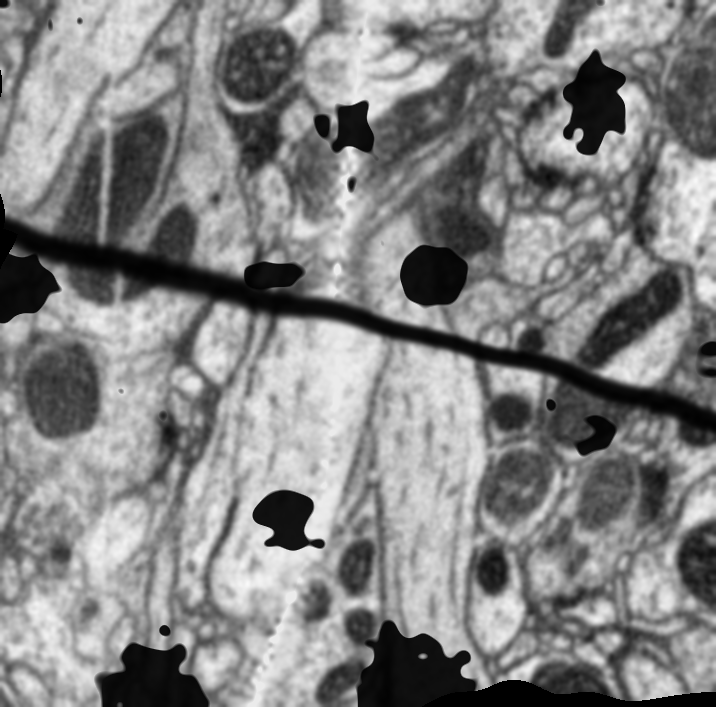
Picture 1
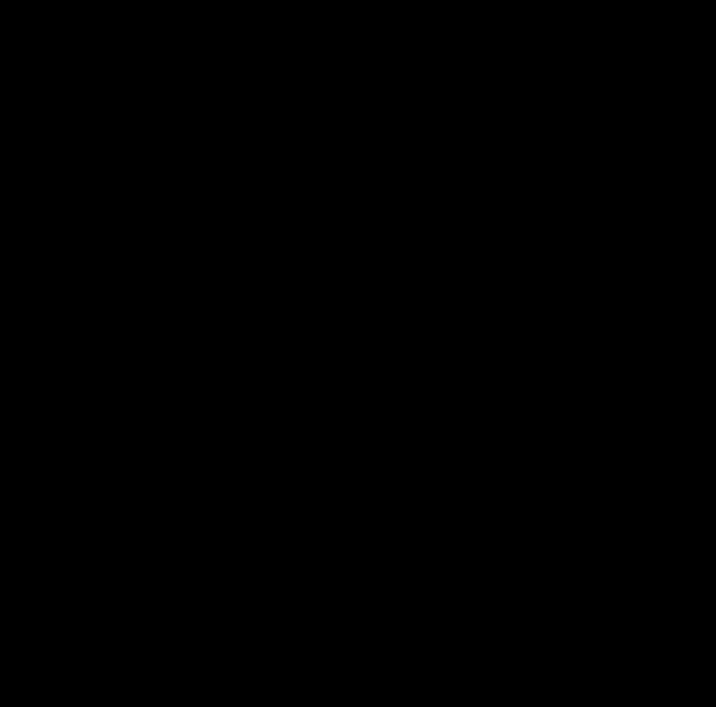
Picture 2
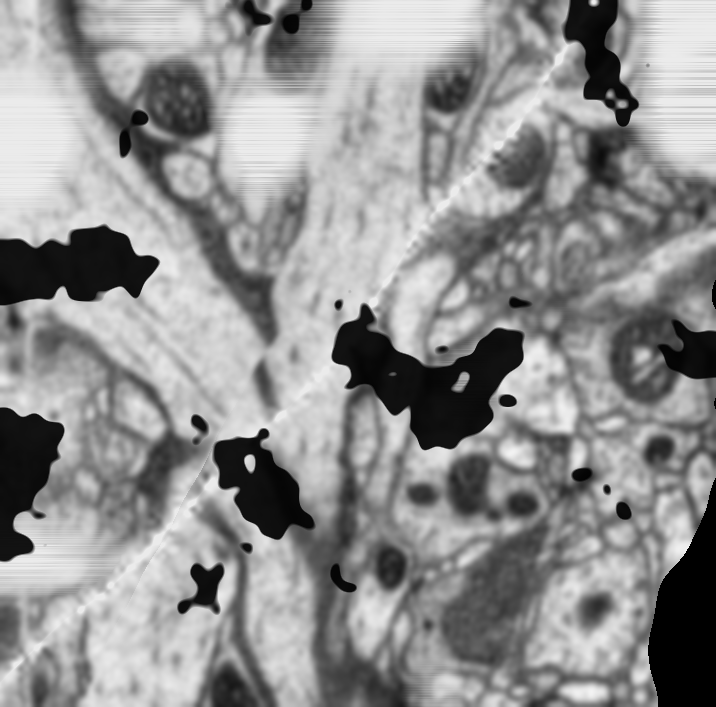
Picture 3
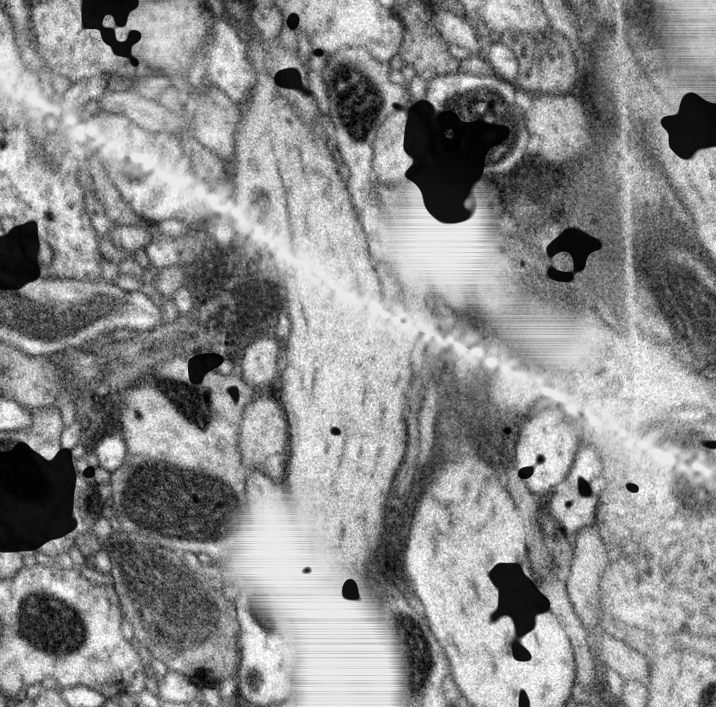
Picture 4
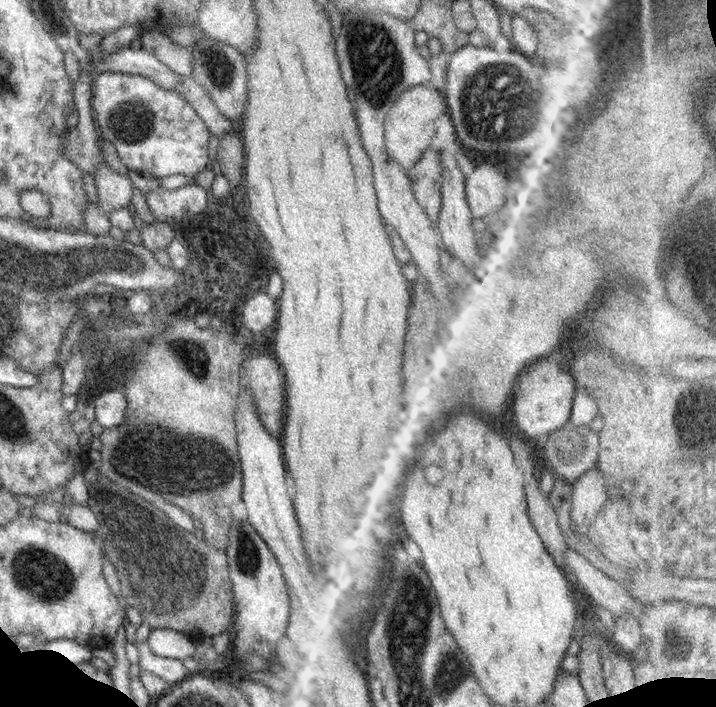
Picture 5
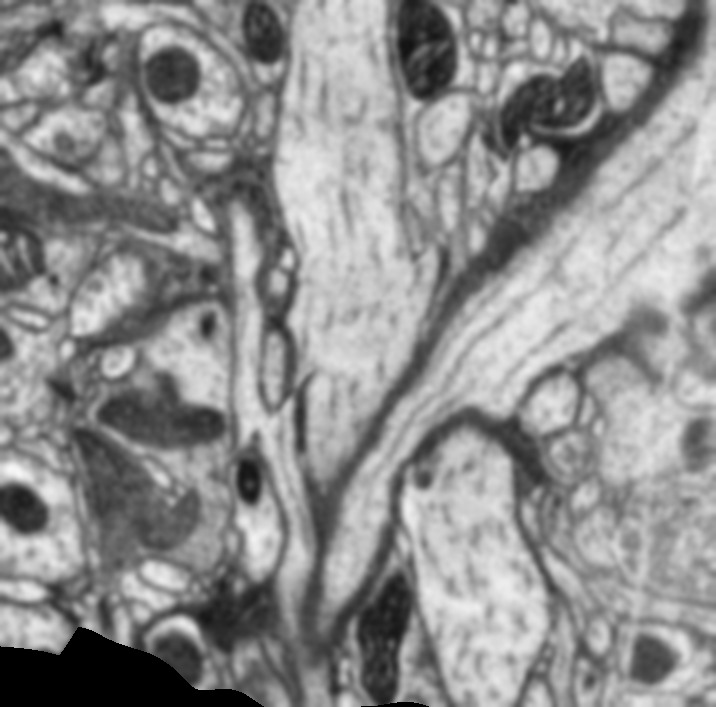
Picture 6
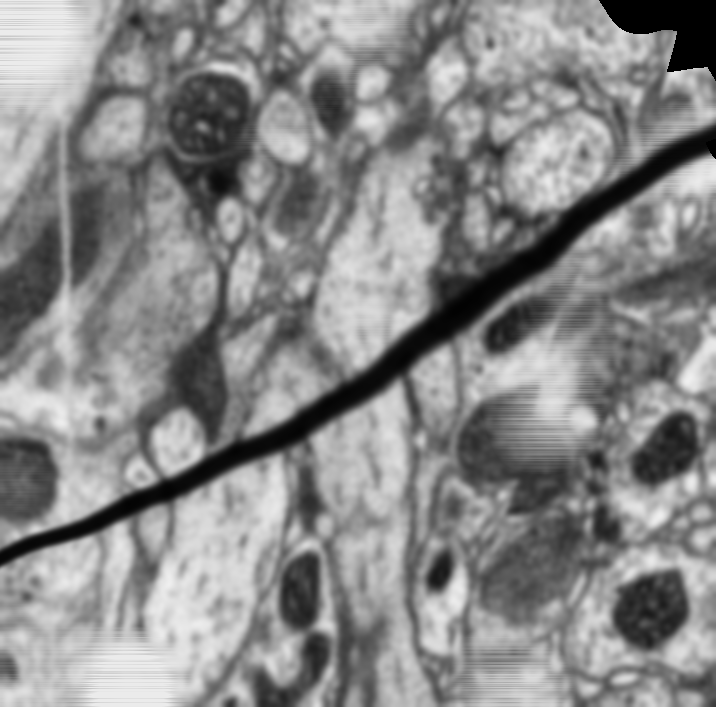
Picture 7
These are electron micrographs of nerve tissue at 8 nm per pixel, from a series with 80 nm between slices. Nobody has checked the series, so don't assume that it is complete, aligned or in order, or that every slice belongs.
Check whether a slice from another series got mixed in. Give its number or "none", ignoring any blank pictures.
none

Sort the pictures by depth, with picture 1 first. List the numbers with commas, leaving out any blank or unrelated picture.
1, 7, 4, 5, 6, 3

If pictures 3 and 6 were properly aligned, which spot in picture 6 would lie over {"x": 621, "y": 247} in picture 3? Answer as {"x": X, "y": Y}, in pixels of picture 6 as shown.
{"x": 52, "y": 145}

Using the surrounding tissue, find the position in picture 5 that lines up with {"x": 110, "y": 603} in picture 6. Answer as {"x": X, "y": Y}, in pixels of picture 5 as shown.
{"x": 129, "y": 681}

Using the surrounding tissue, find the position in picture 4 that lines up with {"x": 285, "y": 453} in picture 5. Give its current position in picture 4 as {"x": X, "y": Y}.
{"x": 294, "y": 495}

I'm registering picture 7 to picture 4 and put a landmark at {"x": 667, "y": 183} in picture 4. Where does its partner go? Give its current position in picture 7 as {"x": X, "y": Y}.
{"x": 22, "y": 183}

